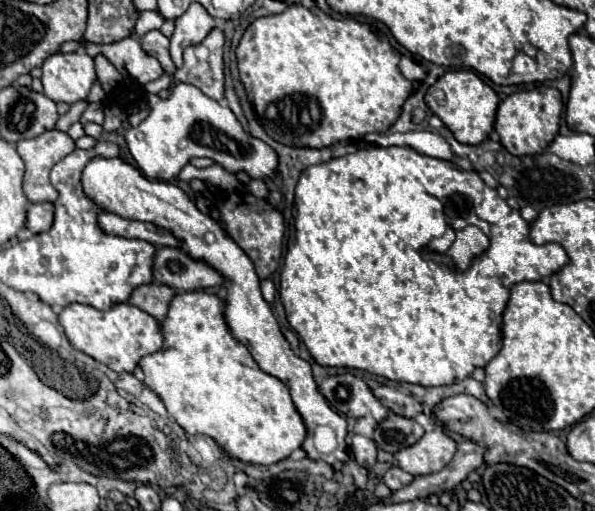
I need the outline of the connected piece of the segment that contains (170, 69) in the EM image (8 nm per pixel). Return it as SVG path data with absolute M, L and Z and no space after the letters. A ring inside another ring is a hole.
M160 30L148 32L146 36L142 36L140 42L142 42L142 48L162 64L164 72L168 72L168 74L174 74L174 72L176 72L176 68L174 68L174 64L172 64L172 58L170 58L170 54L168 54L170 40L168 40Z

